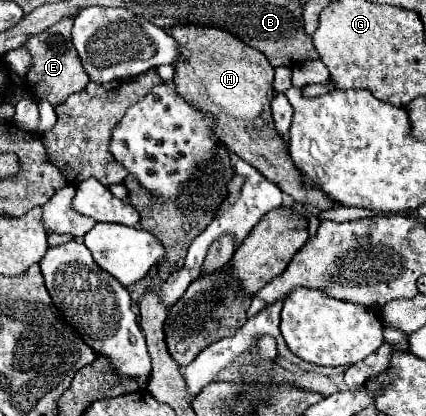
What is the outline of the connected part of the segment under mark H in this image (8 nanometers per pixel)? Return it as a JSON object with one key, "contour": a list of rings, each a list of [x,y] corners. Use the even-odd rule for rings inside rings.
{"contour":[[[173,25],[167,33],[175,37],[179,45],[179,61],[175,63],[173,75],[177,93],[191,101],[197,109],[215,115],[215,133],[221,143],[253,165],[269,181],[279,185],[283,193],[301,203],[315,205],[319,211],[331,209],[331,201],[327,201],[319,189],[309,189],[299,181],[301,173],[289,157],[287,143],[275,133],[271,117],[271,101],[275,97],[273,67],[267,57],[217,27]]]}

